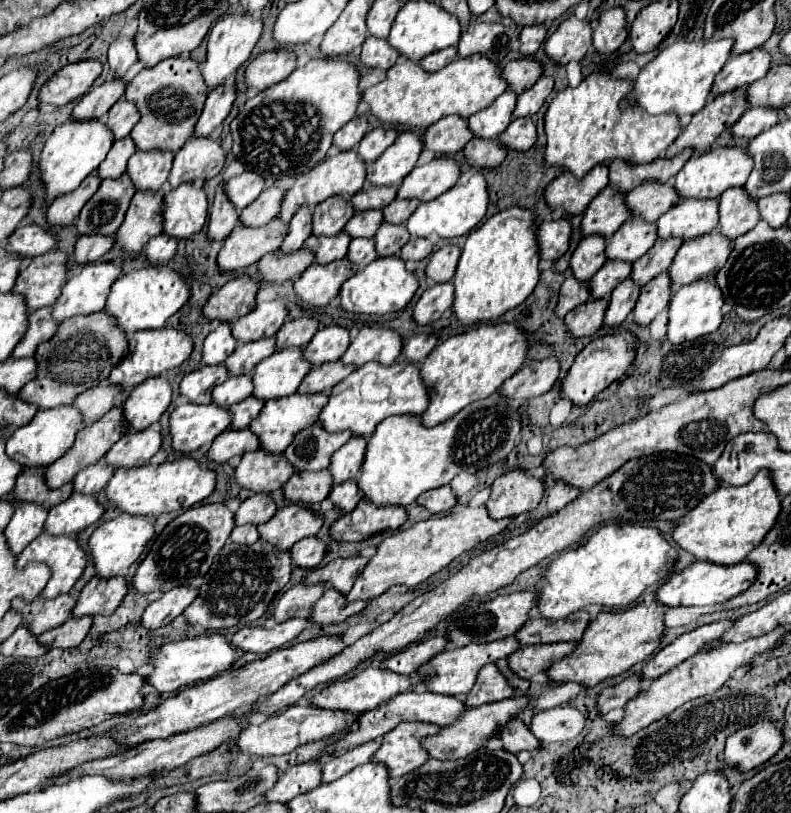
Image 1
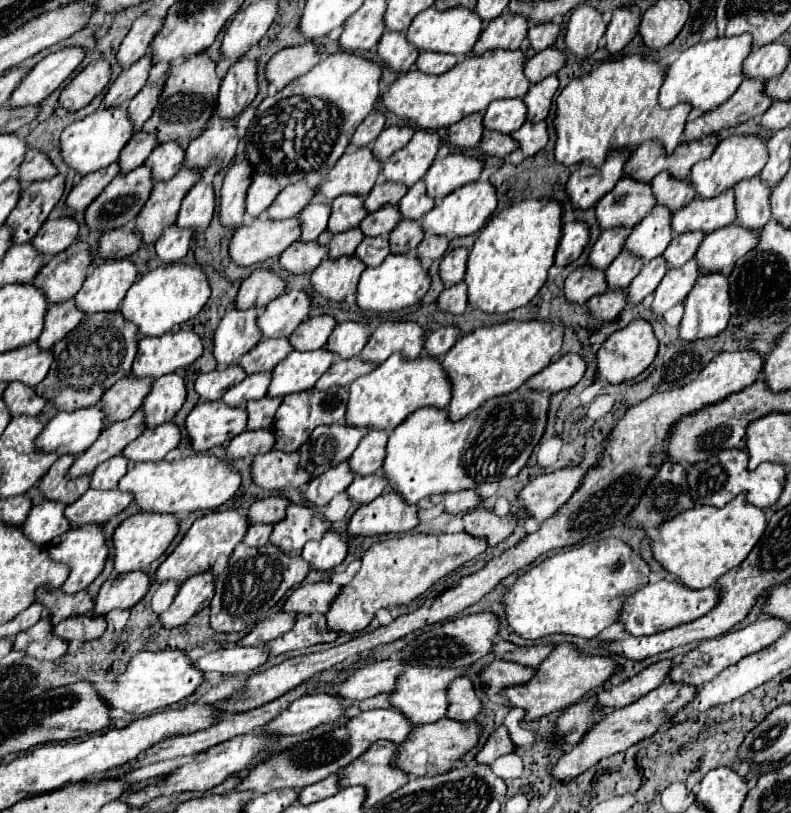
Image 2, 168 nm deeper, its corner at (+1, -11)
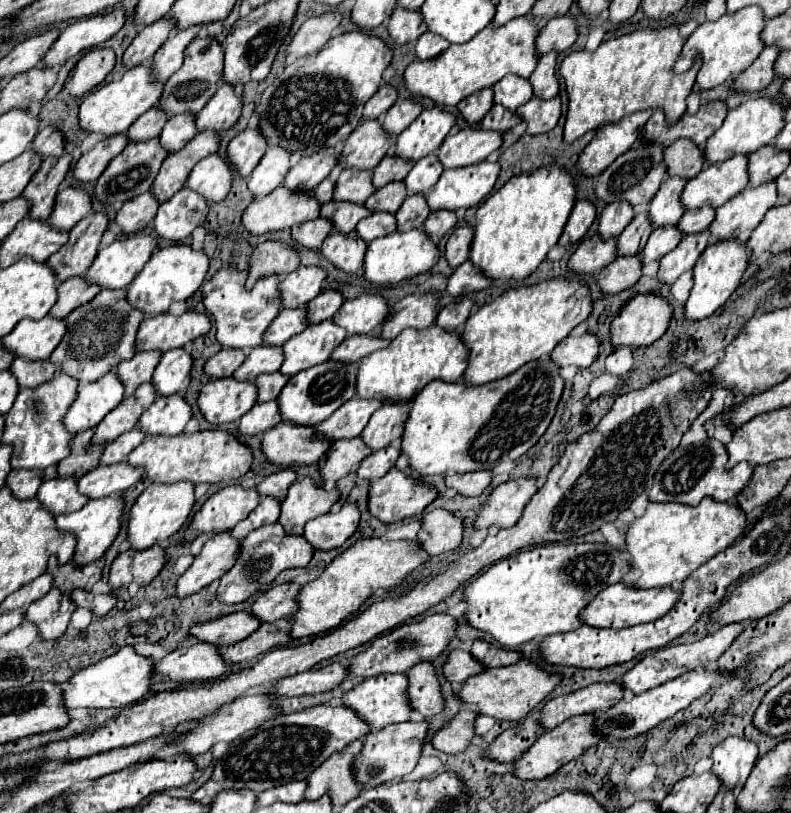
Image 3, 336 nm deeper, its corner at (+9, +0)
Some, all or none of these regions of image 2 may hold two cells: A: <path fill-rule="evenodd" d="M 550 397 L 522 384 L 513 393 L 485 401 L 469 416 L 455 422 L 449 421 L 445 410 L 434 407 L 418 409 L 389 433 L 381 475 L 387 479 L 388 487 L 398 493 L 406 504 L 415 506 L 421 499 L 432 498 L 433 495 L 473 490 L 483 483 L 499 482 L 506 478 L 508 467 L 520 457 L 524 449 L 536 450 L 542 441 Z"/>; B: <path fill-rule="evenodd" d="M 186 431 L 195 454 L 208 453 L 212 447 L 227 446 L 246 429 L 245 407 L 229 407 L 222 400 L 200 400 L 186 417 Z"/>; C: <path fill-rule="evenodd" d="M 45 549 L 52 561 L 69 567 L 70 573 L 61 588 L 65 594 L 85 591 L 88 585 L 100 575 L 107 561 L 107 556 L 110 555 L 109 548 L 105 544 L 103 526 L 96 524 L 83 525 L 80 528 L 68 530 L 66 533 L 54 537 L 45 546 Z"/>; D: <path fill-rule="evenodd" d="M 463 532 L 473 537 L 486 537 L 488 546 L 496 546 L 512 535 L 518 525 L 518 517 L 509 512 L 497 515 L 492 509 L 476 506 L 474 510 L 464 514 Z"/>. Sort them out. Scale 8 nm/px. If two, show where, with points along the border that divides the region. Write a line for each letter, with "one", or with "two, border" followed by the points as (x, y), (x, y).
A: one
B: one
C: one
D: one

